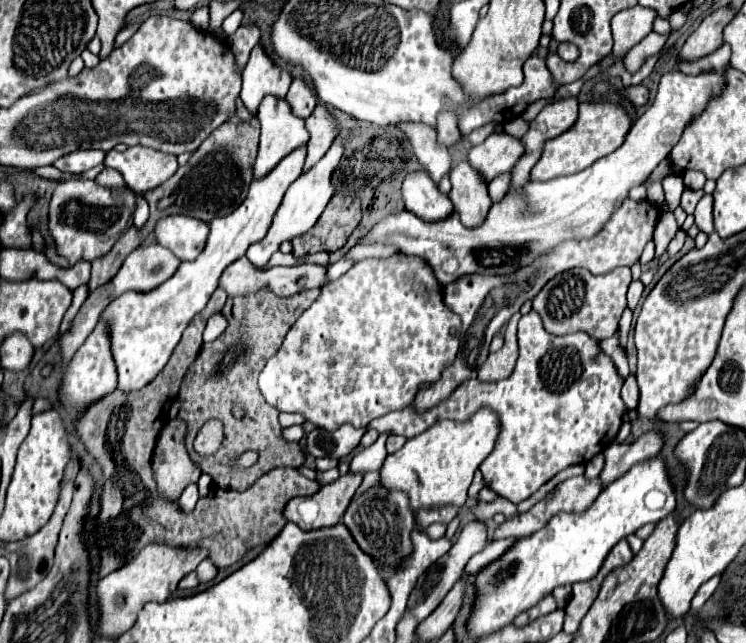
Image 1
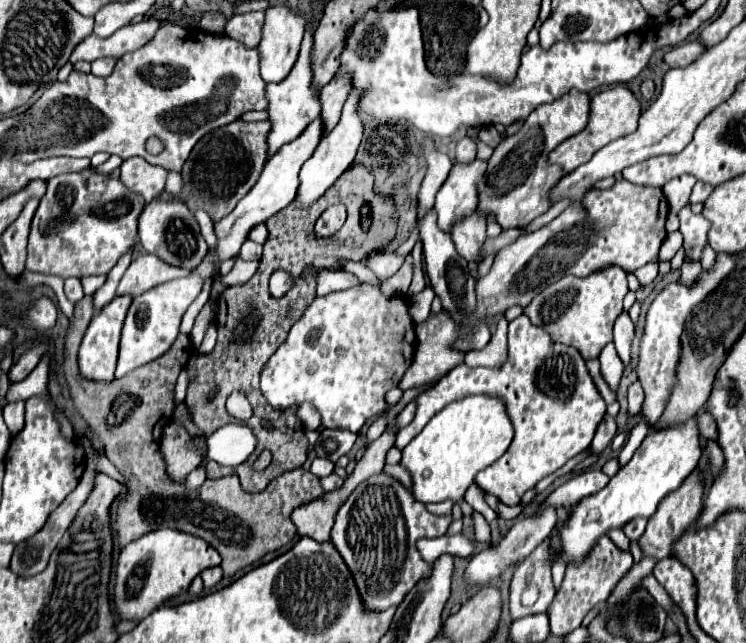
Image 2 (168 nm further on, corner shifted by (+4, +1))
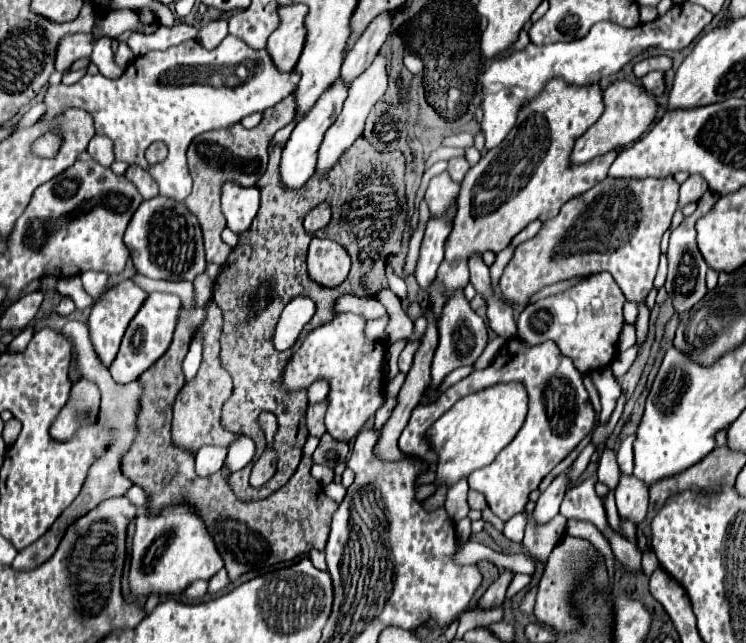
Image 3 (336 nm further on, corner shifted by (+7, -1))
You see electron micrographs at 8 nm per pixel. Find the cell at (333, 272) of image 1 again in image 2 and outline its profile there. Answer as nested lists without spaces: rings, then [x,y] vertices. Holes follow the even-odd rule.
[[[394,244],[388,248],[388,252],[384,252],[384,254],[374,254],[372,258],[368,258],[364,264],[384,282],[386,278],[390,278],[390,276],[394,276],[398,270],[400,270],[400,266],[404,264],[404,256],[398,256],[398,254],[394,254]]]

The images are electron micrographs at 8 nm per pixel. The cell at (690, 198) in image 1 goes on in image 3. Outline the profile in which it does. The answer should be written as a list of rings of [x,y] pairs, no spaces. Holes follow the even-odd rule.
[[[707,192],[699,202],[697,202],[697,210],[687,216],[673,232],[671,232],[671,242],[669,242],[669,274],[667,274],[667,282],[665,282],[665,288],[667,288],[667,294],[673,298],[673,306],[679,314],[687,312],[693,304],[697,304],[701,300],[701,296],[705,296],[707,292],[707,286],[705,286],[705,272],[707,272],[707,264],[697,248],[697,242],[695,242],[695,222],[707,214],[711,210],[711,206],[715,204],[717,196]]]

